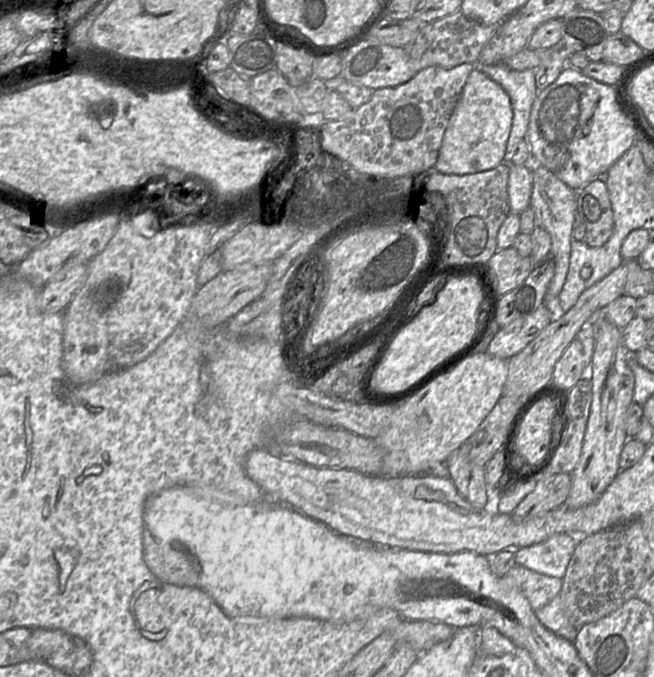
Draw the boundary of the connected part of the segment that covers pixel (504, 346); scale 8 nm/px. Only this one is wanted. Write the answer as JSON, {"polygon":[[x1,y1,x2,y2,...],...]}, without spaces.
{"polygon":[[542,304,533,313,500,328,487,352,492,356,509,360,522,351,550,322,551,313]]}

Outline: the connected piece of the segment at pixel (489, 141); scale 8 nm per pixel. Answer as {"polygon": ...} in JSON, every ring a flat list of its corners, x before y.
{"polygon":[[475,65,450,116,434,167,441,173,455,175,475,174,497,167,503,163,512,122,509,95]]}

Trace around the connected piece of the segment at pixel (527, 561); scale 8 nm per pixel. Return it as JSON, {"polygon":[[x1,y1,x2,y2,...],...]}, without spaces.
{"polygon":[[558,533,542,542,514,549,515,561,535,572,562,579,575,547,570,534]]}

